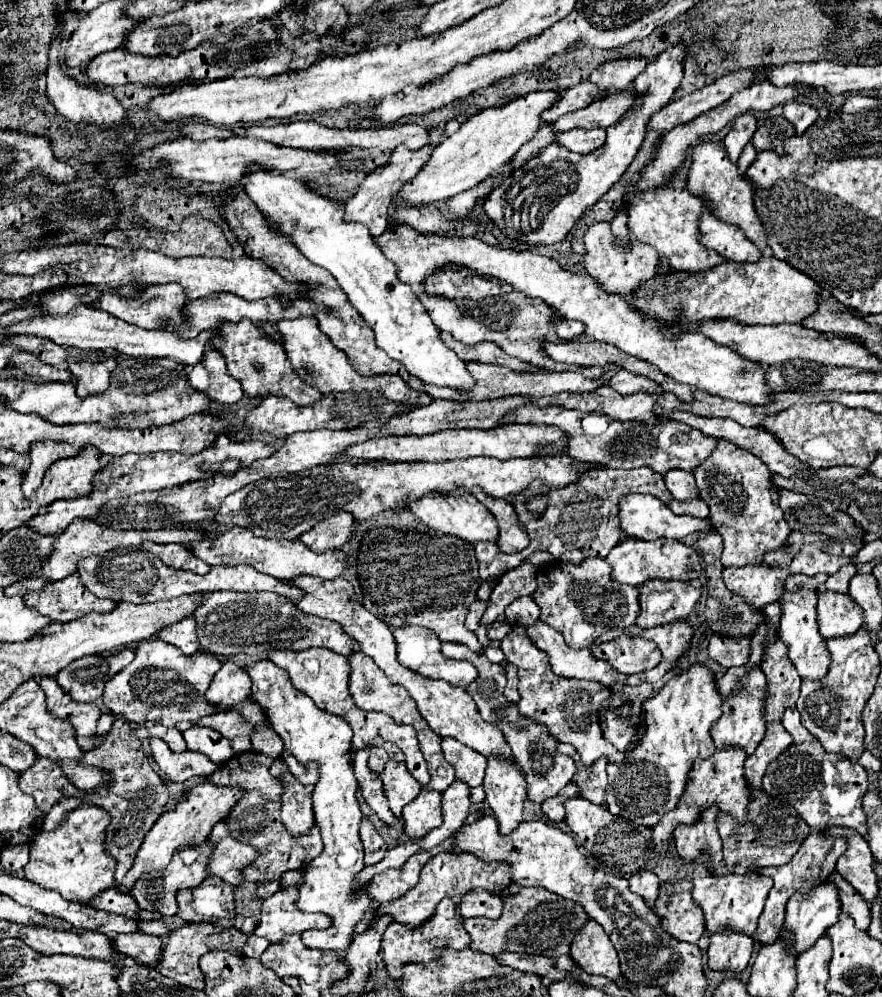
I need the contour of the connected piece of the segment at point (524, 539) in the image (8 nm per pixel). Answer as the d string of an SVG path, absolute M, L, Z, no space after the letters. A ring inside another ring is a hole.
M473 487L473 495L495 515L499 523L499 539L497 539L499 549L503 553L519 553L521 549L525 549L529 543L529 537L525 529L519 527L519 519L513 505L505 499L493 499L485 495L481 487Z

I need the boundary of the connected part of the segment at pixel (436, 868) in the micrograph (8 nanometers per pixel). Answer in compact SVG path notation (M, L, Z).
M437 853L435 859L431 859L427 863L427 867L421 871L421 879L419 879L417 887L393 903L381 903L377 907L377 911L373 913L373 921L369 923L369 927L373 927L373 923L381 915L391 915L393 921L397 921L405 927L421 927L421 923L429 921L435 915L435 907L443 897L449 897L455 903L459 903L463 895L467 895L475 889L499 893L509 883L511 883L511 867L505 863L481 863L481 859L475 859L473 855Z

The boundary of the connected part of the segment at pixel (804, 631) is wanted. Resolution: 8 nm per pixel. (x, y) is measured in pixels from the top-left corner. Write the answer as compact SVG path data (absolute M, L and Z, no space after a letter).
M847 563L847 565L841 567L841 571L833 573L819 587L813 587L813 589L801 587L797 591L783 591L783 595L779 599L781 611L783 611L781 613L781 623L779 623L779 637L785 645L789 645L789 659L793 661L793 665L799 671L801 677L821 679L821 677L827 675L827 671L829 671L829 653L827 653L827 647L825 647L825 639L821 637L821 633L817 629L817 611L815 611L817 597L819 597L819 593L823 593L827 589L847 593L847 587L849 587L849 581L851 581L853 575L855 575L855 565Z

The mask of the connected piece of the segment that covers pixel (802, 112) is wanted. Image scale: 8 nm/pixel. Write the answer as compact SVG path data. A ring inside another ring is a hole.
M791 101L791 103L783 105L783 115L791 121L797 135L803 135L807 131L807 127L811 127L819 117L819 113L813 105L797 103L797 101Z

